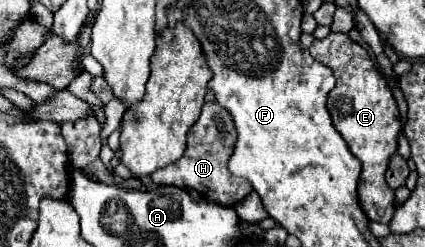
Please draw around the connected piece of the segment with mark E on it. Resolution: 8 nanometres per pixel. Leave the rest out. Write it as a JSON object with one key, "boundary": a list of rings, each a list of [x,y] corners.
{"boundary":[[[331,33],[325,39],[315,39],[309,47],[309,53],[333,69],[337,79],[335,89],[329,93],[327,109],[331,113],[335,129],[341,133],[349,151],[361,161],[363,171],[359,177],[359,199],[361,207],[367,213],[369,221],[389,223],[395,211],[395,193],[385,181],[385,171],[389,167],[389,159],[397,151],[397,139],[403,129],[399,107],[393,99],[393,93],[387,81],[377,71],[369,53],[355,41],[351,41],[345,33]]]}

